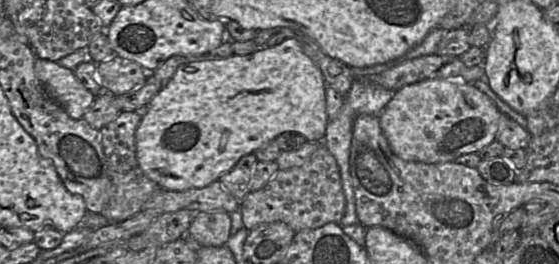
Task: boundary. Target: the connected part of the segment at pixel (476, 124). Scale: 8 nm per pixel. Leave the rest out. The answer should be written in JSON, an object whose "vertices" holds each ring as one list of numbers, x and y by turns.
{"vertices":[[429,79,398,89,379,115,392,152,406,161,428,164,477,153,496,140,502,112,484,93,463,80]]}

